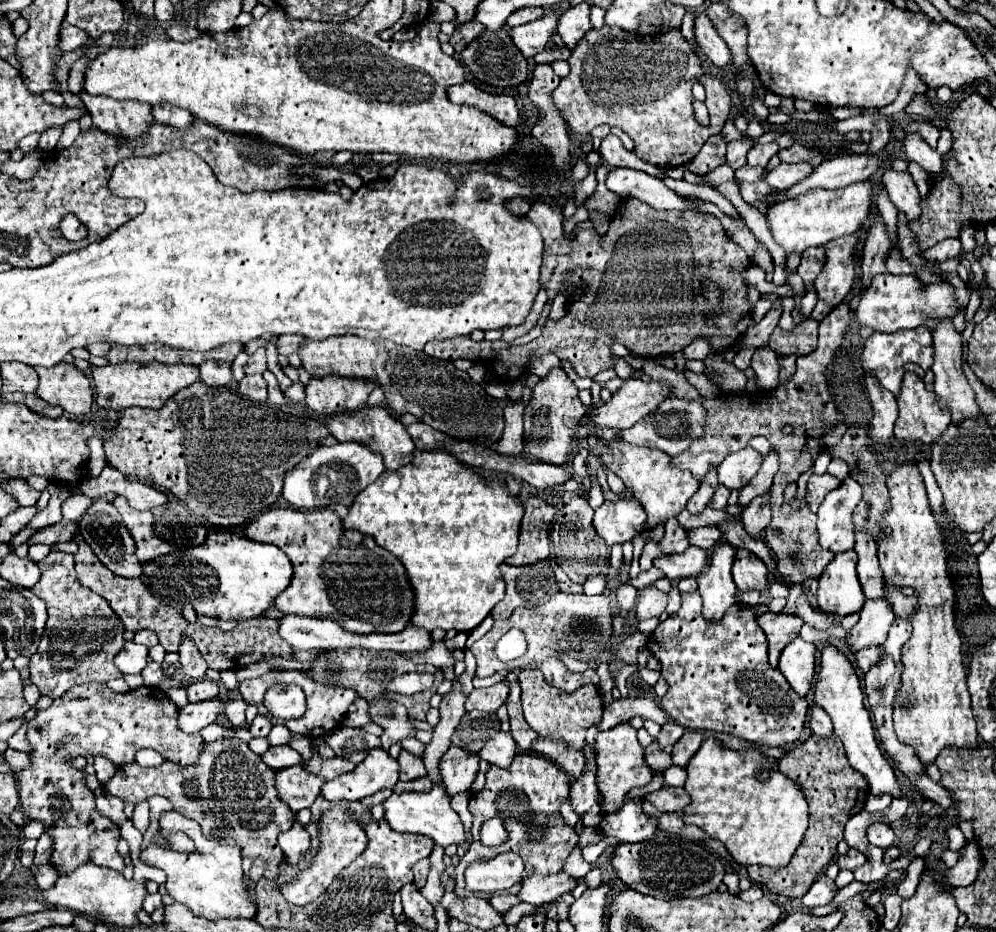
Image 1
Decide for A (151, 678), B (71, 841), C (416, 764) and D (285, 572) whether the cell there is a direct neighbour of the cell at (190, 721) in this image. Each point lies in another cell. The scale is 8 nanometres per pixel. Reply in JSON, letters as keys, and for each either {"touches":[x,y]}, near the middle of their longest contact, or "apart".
{"A":"apart","B":{"touches":[180,727]},"C":"apart","D":"apart"}

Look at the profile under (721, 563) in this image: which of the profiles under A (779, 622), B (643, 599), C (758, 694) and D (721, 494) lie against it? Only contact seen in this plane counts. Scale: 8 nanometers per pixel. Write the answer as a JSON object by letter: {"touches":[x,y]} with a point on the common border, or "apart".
{"A":"apart","B":"apart","C":{"touches":[703,615]},"D":"apart"}

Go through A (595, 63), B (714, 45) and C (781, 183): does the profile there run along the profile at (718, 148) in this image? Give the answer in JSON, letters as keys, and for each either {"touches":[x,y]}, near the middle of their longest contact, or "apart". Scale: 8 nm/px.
{"A":{"touches":[701,147]},"B":"apart","C":"apart"}

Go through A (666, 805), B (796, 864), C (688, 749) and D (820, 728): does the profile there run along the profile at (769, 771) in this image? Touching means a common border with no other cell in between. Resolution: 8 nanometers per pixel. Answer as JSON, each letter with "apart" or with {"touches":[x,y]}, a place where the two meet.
{"A":{"touches":[689,798]},"B":{"touches":[807,825]},"C":{"touches":[694,753]},"D":"apart"}

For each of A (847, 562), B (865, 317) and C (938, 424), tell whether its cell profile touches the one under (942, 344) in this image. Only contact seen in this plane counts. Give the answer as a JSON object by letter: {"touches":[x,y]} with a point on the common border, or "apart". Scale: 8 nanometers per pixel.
{"A":"apart","B":{"touches":[940,318]},"C":{"touches":[938,400]}}

